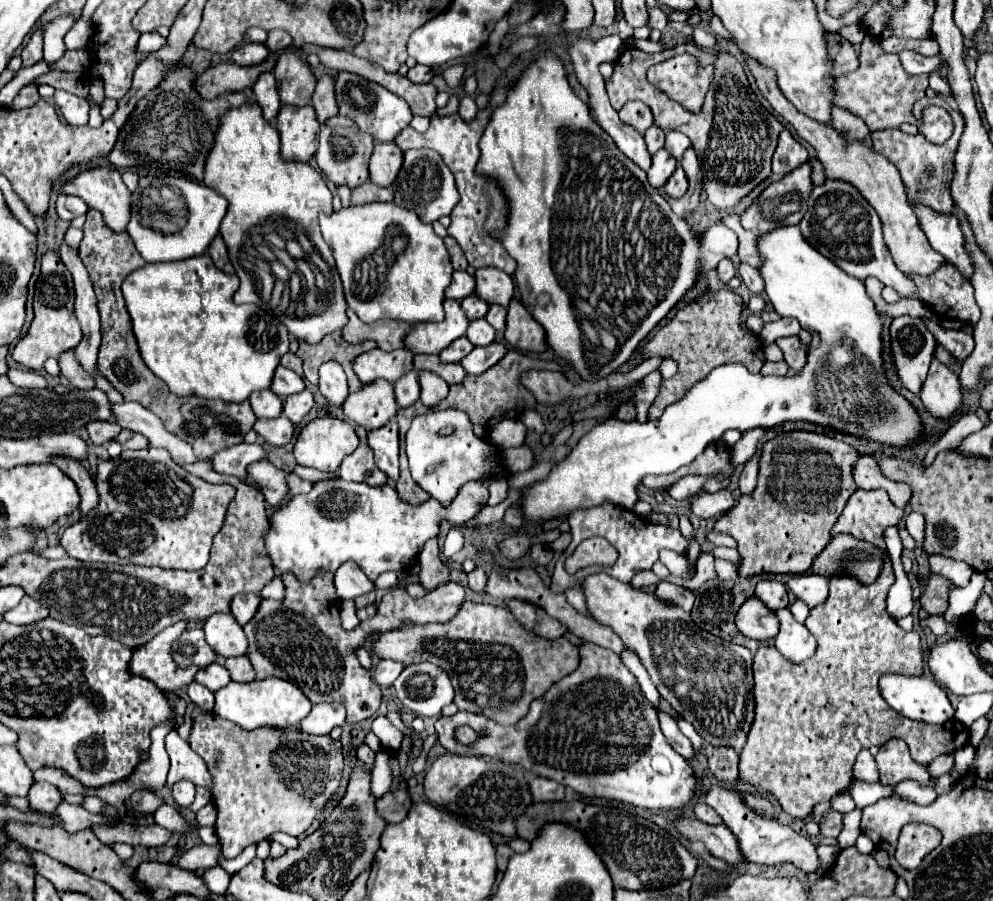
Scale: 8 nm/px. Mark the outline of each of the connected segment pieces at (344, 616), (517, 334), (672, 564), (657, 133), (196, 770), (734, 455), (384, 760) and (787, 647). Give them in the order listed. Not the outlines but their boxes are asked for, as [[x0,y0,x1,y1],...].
[[340,600,359,630],[505,300,545,354],[659,550,695,580],[643,126,665,154],[165,730,213,790],[731,428,769,468],[371,750,393,798],[775,608,815,664]]

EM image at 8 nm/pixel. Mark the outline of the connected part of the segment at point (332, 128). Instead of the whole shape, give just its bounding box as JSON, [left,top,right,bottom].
[315,116,373,188]

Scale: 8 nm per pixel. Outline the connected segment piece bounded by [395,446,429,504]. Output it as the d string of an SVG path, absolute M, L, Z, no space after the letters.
M401 446L401 456L399 456L399 462L401 462L401 476L397 480L397 492L403 500L409 500L413 504L421 504L425 500L429 500L429 494L417 486L417 482L411 478L409 474L409 466L407 466L407 456L405 456L405 446Z

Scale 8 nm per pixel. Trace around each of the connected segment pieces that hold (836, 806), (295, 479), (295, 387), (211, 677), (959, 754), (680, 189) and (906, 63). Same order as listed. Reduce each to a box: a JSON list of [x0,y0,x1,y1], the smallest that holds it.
[[831,792,855,812],[287,472,311,496],[271,366,305,398],[195,662,231,692],[954,744,975,772],[665,166,687,198],[899,50,941,74]]

